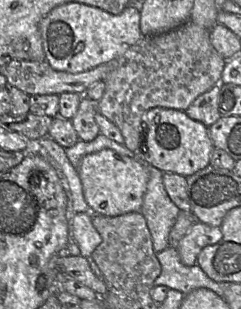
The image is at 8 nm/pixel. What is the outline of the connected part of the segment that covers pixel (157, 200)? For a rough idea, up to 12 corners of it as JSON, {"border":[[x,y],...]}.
{"border":[[163,171],[149,173],[140,211],[157,254],[169,246],[180,209],[165,190]]}

